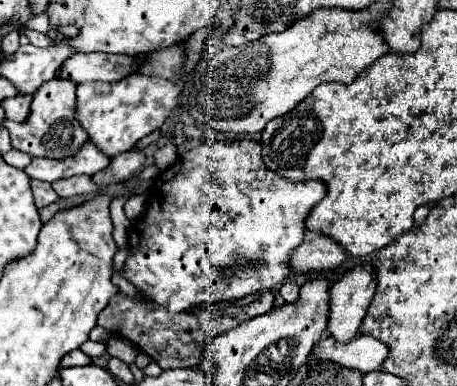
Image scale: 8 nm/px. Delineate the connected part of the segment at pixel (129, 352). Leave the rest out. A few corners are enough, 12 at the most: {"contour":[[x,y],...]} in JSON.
{"contour":[[113,337],[107,353],[127,365],[135,363],[139,351],[129,341]]}

